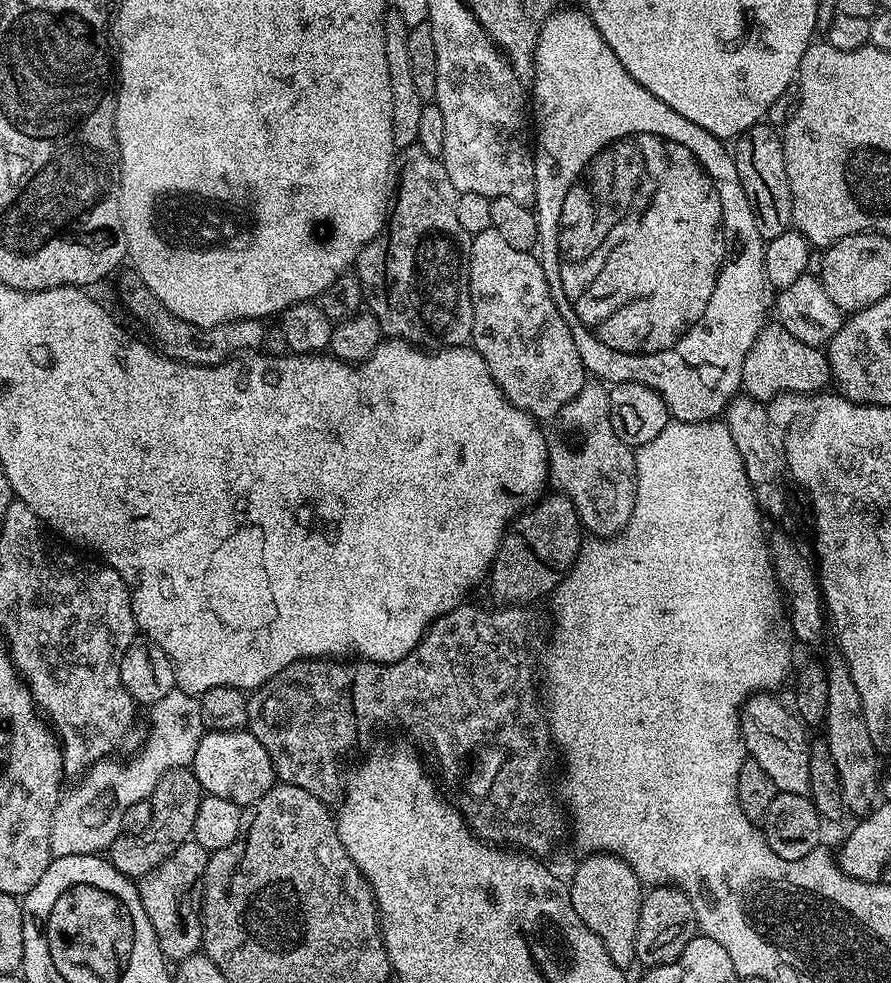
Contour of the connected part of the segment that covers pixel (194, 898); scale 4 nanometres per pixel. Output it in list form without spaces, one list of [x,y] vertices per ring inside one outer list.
[[[189,842],[178,846],[178,850],[170,854],[170,858],[166,858],[158,866],[154,866],[154,870],[139,877],[142,910],[146,910],[146,918],[150,918],[150,926],[154,926],[158,946],[165,960],[169,962],[185,960],[201,951],[204,931],[200,917],[200,902],[209,855],[200,844]]]

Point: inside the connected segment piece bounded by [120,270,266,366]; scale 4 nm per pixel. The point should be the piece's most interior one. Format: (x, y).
(177, 339)

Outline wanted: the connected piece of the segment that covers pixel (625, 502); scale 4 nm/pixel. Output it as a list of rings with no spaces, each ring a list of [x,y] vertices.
[[[588,382],[585,383],[584,388],[575,396],[570,402],[566,402],[566,406],[562,406],[562,410],[551,421],[550,431],[547,433],[548,437],[548,466],[550,469],[550,476],[553,481],[556,480],[560,483],[559,491],[567,495],[569,502],[575,507],[580,509],[580,513],[583,513],[584,520],[591,524],[592,528],[595,528],[600,535],[604,538],[611,538],[627,528],[630,522],[630,514],[634,510],[634,502],[636,501],[636,453],[633,449],[628,447],[626,442],[622,442],[622,438],[618,438],[618,434],[614,434],[614,426],[610,422],[610,402],[608,401],[609,389],[600,382]]]

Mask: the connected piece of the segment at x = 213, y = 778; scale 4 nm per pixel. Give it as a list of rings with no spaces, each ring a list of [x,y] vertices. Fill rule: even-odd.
[[[247,730],[238,732],[214,732],[205,731],[204,736],[198,742],[198,750],[194,750],[194,758],[190,765],[190,771],[198,778],[201,793],[218,798],[226,798],[230,802],[241,806],[254,803],[262,794],[266,794],[277,783],[276,771],[270,762],[270,754],[266,754],[266,746],[254,738],[254,734]]]

